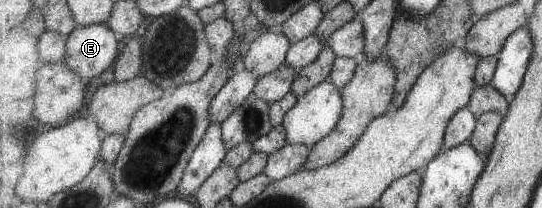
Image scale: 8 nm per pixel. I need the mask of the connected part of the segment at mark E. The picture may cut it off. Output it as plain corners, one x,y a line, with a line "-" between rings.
108,24
77,26
68,40
65,59
85,81
113,69
123,42

